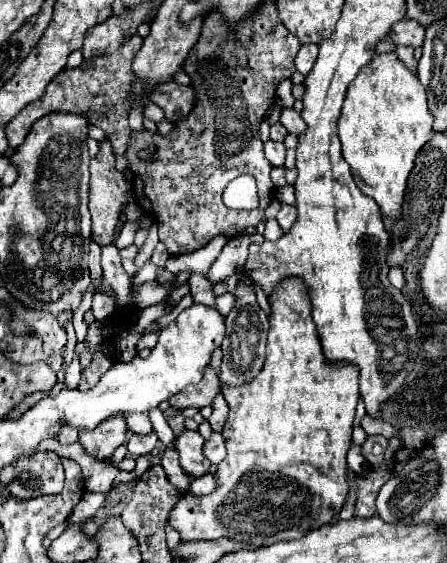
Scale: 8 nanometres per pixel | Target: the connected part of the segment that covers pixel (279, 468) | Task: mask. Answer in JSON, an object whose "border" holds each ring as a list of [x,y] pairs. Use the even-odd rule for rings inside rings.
{"border":[[[287,279],[283,281],[277,291],[271,295],[269,305],[273,309],[269,323],[269,339],[267,339],[267,359],[265,359],[265,367],[263,371],[255,377],[253,383],[249,385],[241,385],[241,387],[223,387],[221,393],[225,395],[227,403],[229,403],[229,417],[225,421],[223,427],[223,439],[225,439],[225,447],[227,447],[227,457],[223,459],[223,463],[217,467],[215,473],[215,481],[217,481],[217,489],[207,497],[197,497],[193,499],[193,495],[185,495],[171,511],[169,515],[169,523],[171,527],[181,535],[181,541],[203,541],[203,539],[221,539],[221,537],[229,537],[235,541],[247,541],[255,547],[265,547],[265,545],[273,545],[279,541],[289,541],[289,539],[301,539],[303,535],[307,535],[311,529],[317,529],[325,523],[331,523],[339,517],[339,511],[347,499],[349,493],[349,483],[347,483],[347,451],[351,445],[351,433],[353,433],[353,419],[355,419],[355,407],[359,401],[359,371],[355,365],[349,363],[335,363],[329,365],[323,357],[321,351],[321,343],[317,337],[317,329],[315,323],[311,319],[311,301],[307,297],[307,291],[303,289],[303,283],[299,279]]]}

